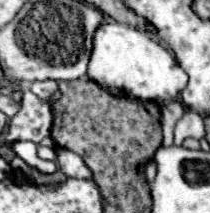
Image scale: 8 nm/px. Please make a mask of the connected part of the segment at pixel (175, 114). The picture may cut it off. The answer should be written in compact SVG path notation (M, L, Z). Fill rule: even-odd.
M173 101L161 107L161 123L163 131L162 146L172 146L174 127L176 122L184 115L185 107L182 103Z

